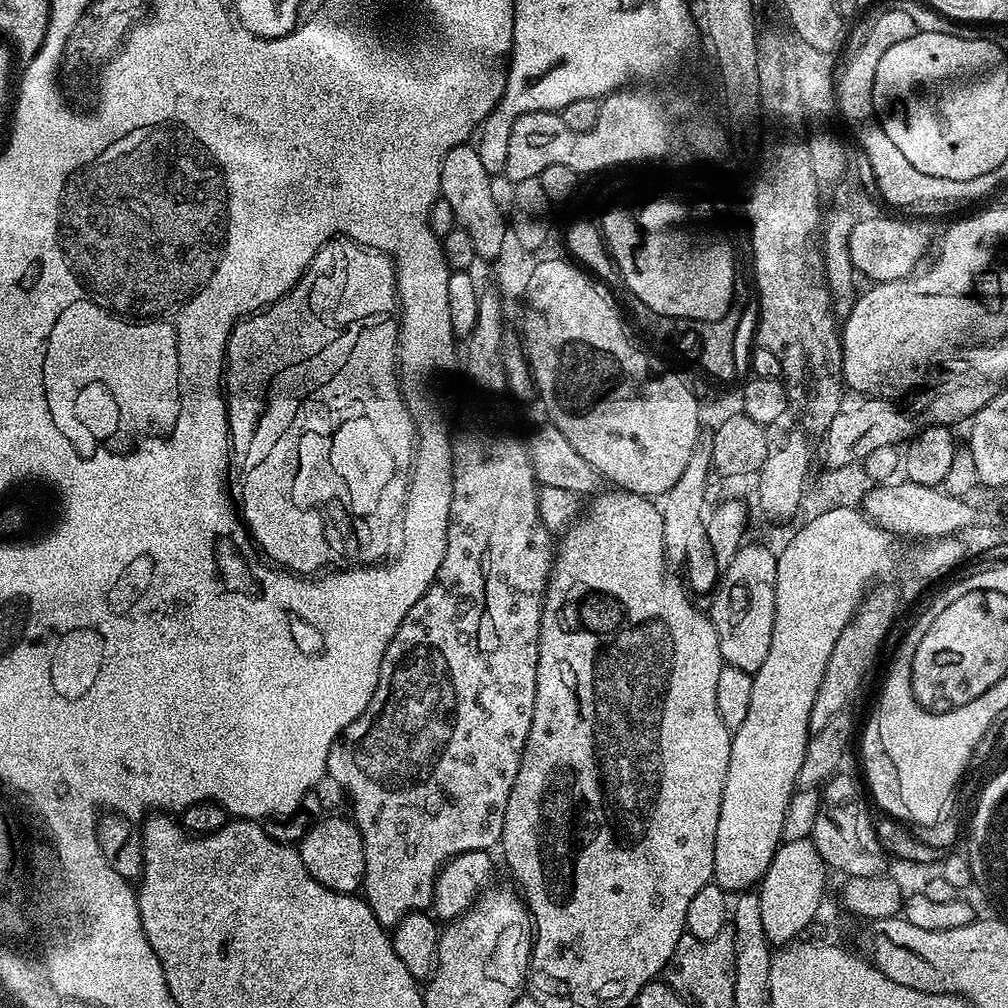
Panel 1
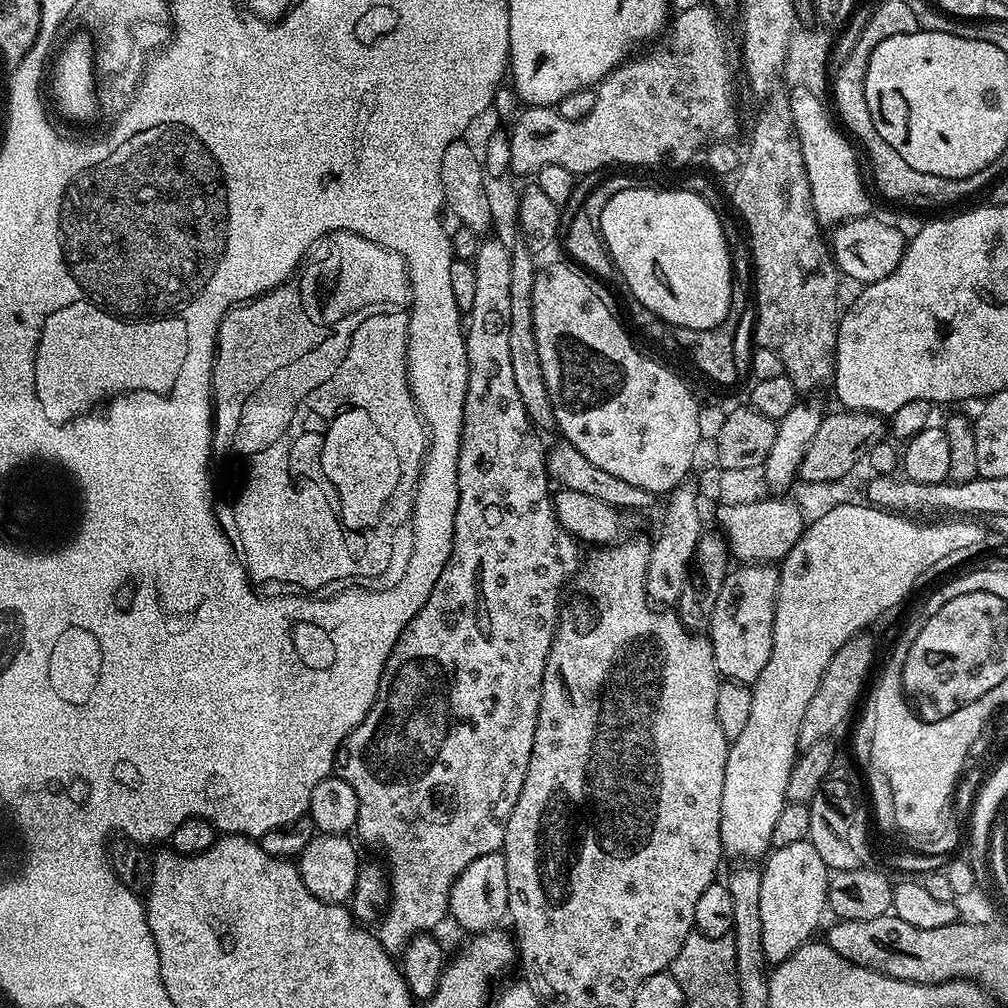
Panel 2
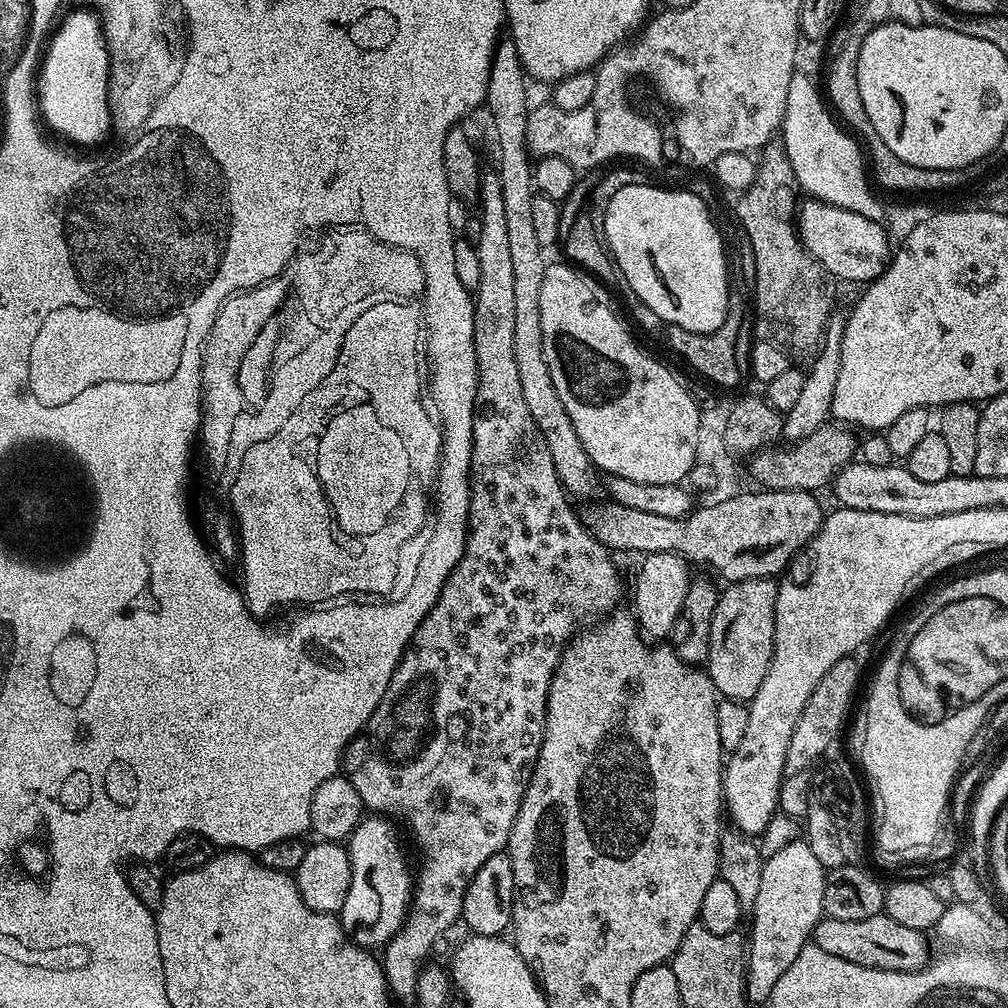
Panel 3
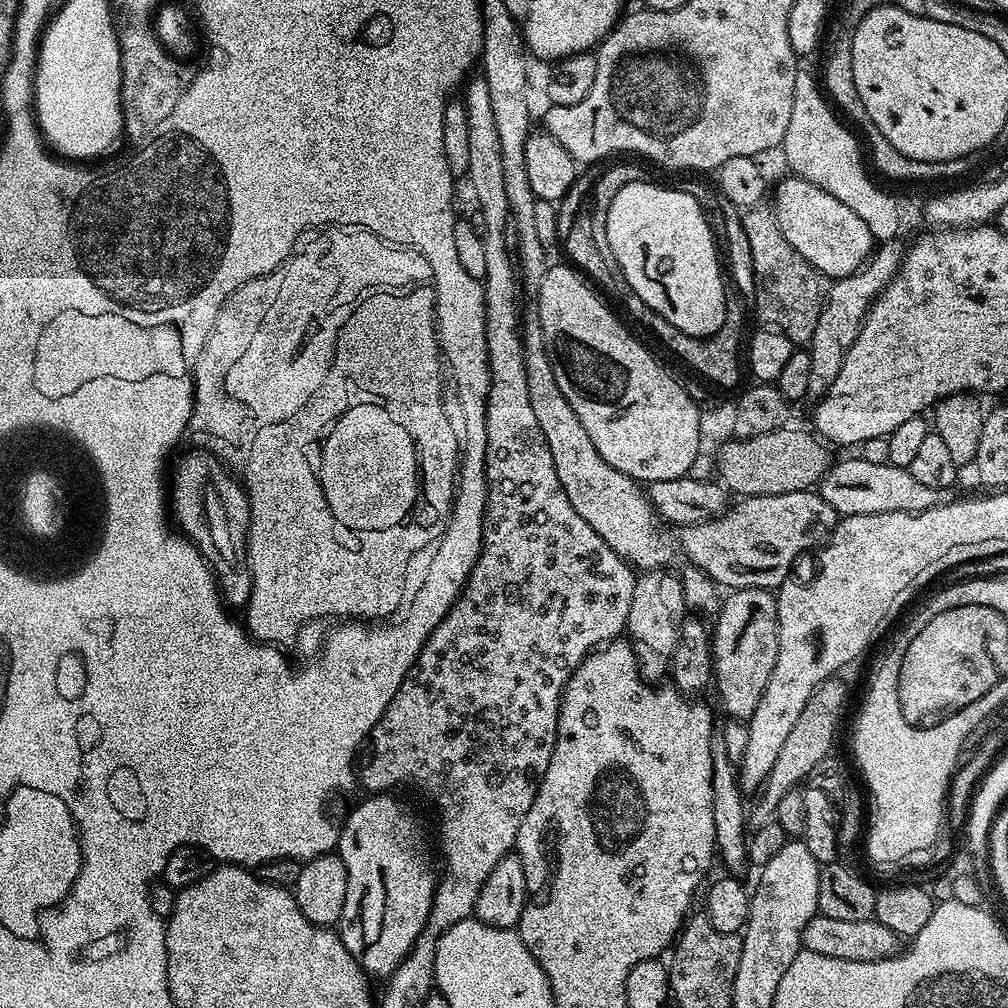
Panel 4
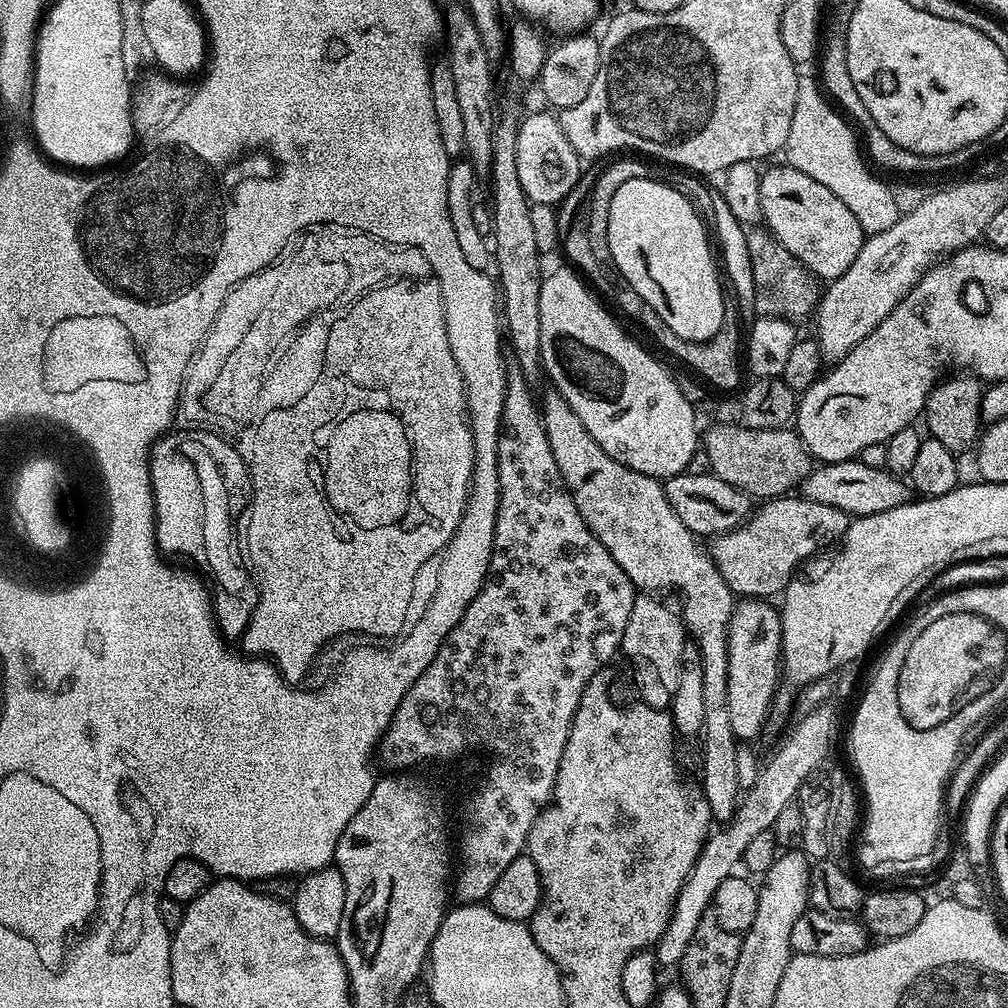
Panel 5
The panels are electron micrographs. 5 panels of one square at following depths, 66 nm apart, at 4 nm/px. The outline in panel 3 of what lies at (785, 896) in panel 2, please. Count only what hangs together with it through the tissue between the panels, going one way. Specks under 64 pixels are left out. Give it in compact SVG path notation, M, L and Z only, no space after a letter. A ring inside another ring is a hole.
M802 838L765 859L761 889L758 892L755 906L750 910L750 920L752 916L753 924L752 932L748 934L745 973L745 996L749 1003L753 1005L767 1003L772 997L774 986L782 978L782 974L809 943L813 929L824 916L825 878L824 865L815 857L814 850L810 849L808 842Z

